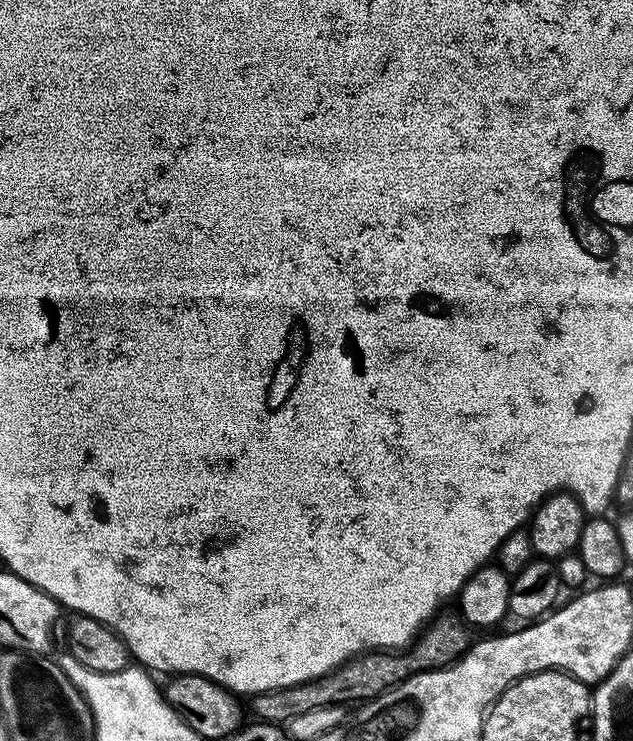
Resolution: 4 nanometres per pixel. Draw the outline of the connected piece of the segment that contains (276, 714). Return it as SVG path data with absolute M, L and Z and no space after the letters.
M459 619L431 621L419 633L418 639L410 650L400 650L395 654L361 654L346 664L340 665L334 672L320 676L305 684L295 684L289 688L279 688L273 692L257 692L251 697L252 712L257 721L266 724L287 725L299 715L315 708L328 708L332 705L347 705L348 700L368 700L379 698L389 688L395 688L406 678L419 672L431 672L434 668L447 668L456 663L469 647L469 629Z

